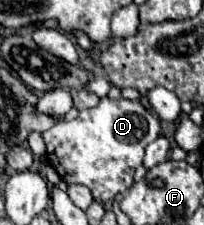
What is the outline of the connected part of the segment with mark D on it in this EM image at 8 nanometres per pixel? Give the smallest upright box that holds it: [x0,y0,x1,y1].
[44,98,160,202]

